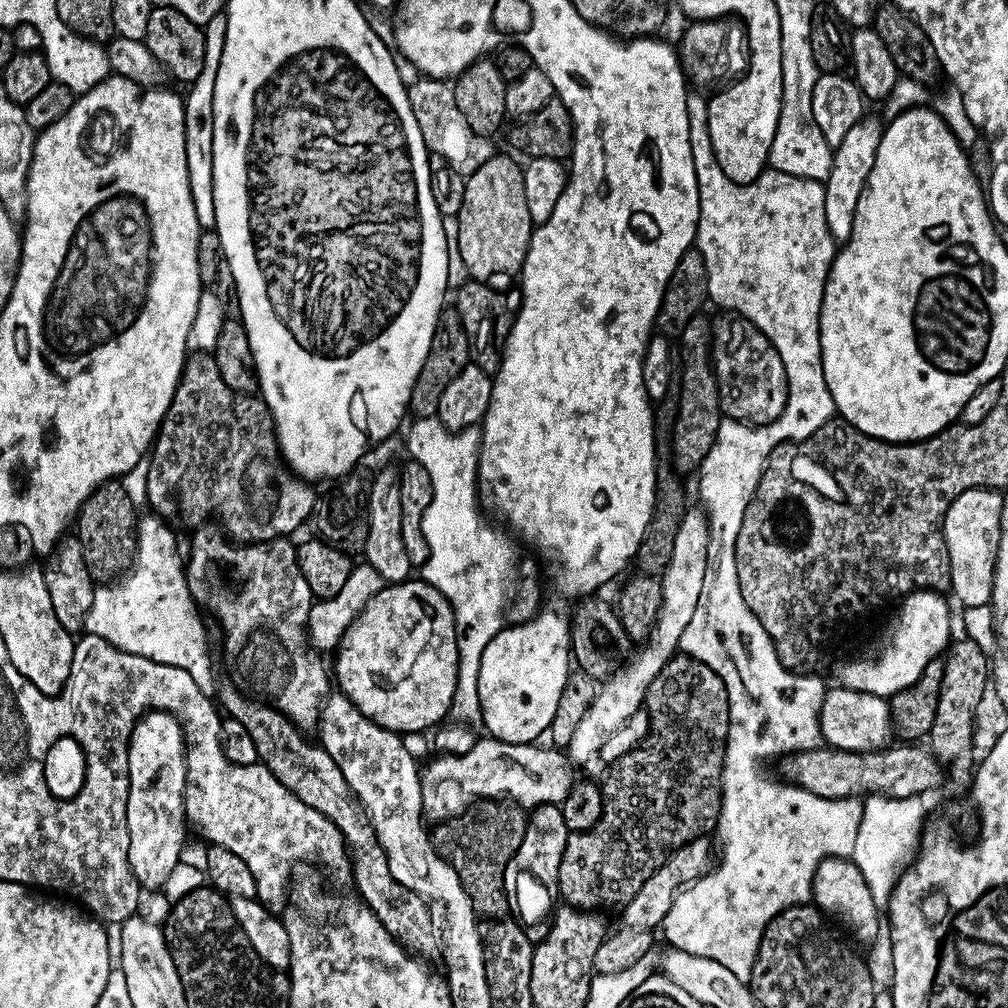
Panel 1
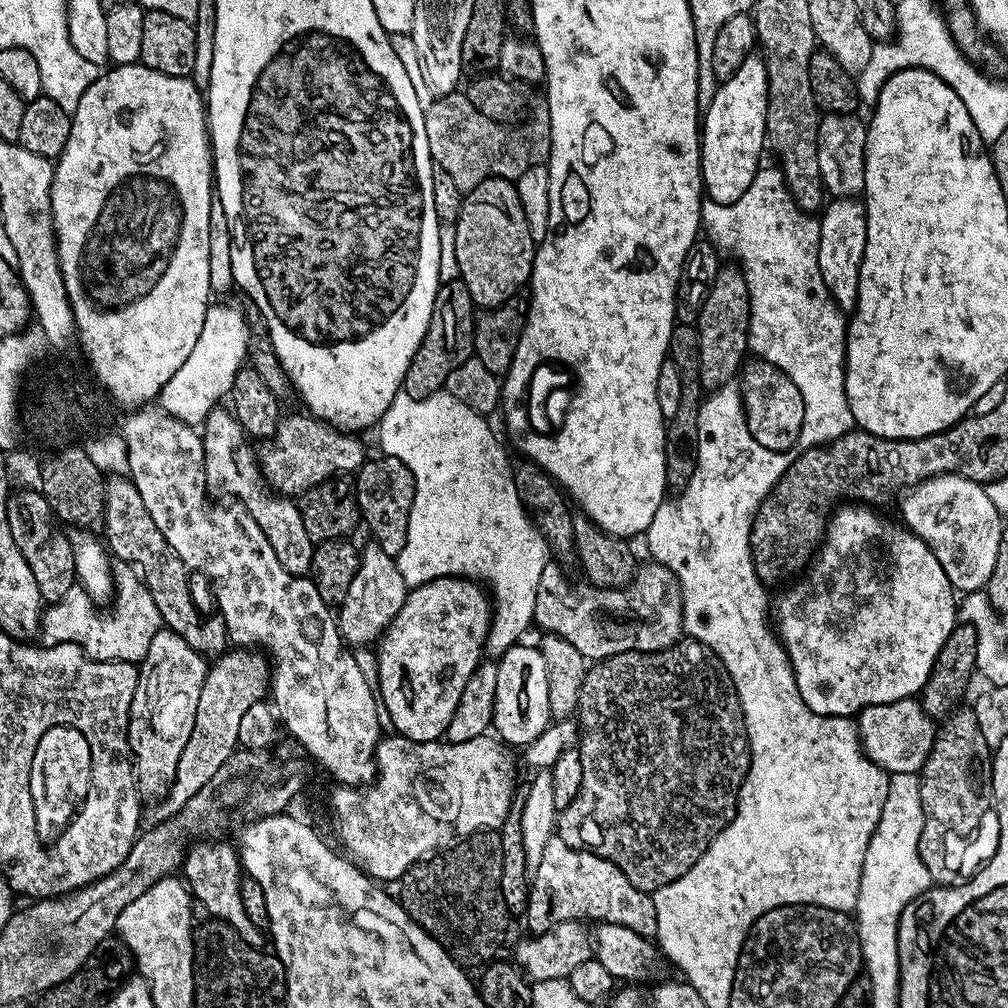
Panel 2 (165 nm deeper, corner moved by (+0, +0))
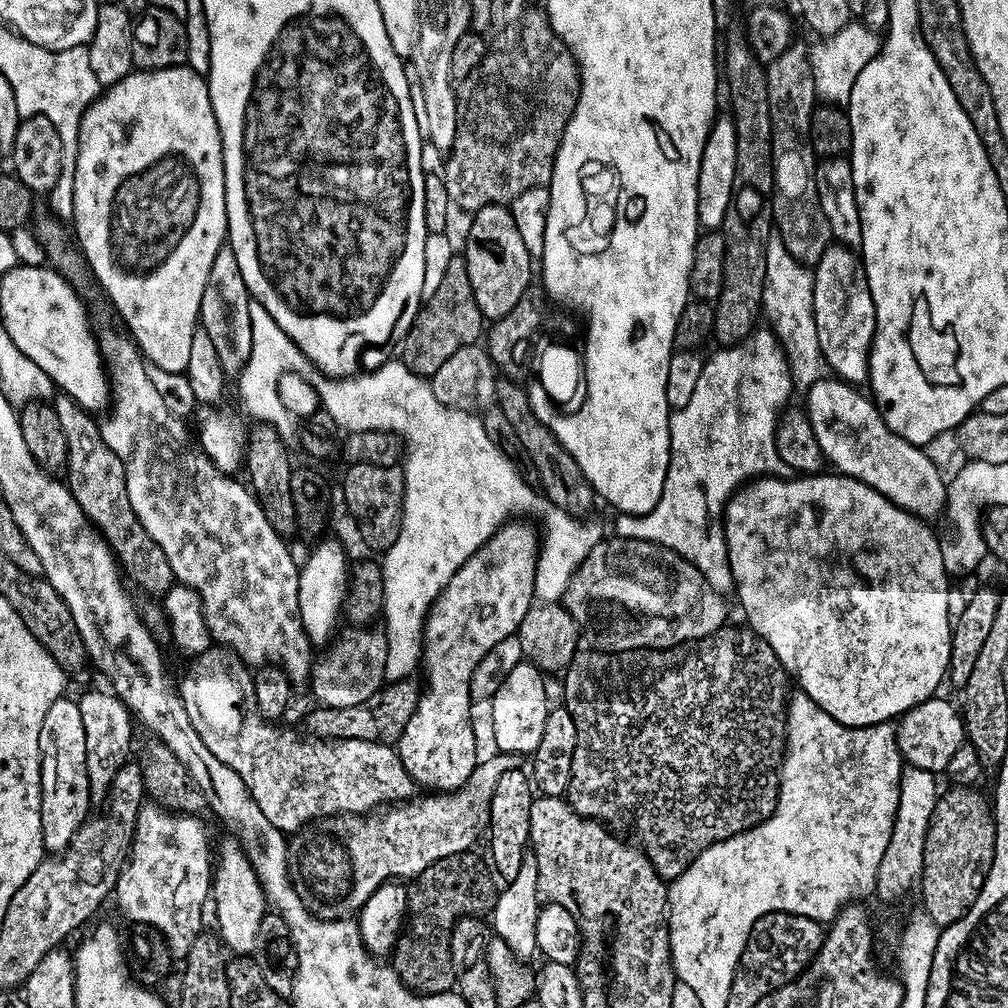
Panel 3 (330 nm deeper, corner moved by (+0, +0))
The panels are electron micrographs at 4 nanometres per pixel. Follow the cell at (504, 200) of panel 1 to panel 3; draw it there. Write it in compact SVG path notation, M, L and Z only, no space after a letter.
M487 204L477 212L471 213L472 225L468 228L468 241L464 244L462 255L466 262L466 270L470 274L470 286L474 286L474 302L478 302L478 310L484 315L485 321L501 320L510 310L514 310L518 298L533 283L532 264L534 258L530 250L522 243L518 234L518 226L514 226L511 207L503 204Z

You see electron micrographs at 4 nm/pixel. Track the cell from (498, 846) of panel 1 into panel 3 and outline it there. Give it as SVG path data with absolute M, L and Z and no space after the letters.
M469 850L433 860L426 870L415 876L408 888L406 931L397 938L390 963L400 981L421 996L455 989L456 971L448 941L452 927L465 918L491 913L495 906L498 888L492 885L493 877L480 869L474 853Z

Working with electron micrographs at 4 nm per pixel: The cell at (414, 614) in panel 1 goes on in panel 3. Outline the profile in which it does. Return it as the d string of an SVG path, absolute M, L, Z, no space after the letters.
M509 522L498 529L454 575L447 577L423 621L426 687L414 714L410 714L410 722L406 722L398 751L413 785L428 788L424 790L451 794L468 783L478 763L470 694L474 666L502 638L519 633L522 618L533 606L538 532L528 524L516 523L520 522Z

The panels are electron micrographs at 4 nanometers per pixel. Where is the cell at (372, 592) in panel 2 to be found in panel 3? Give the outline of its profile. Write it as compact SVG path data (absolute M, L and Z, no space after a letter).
M348 626L327 645L324 657L315 661L310 677L310 689L316 695L315 703L325 708L345 708L366 702L370 694L383 688L386 681L387 635L372 626Z

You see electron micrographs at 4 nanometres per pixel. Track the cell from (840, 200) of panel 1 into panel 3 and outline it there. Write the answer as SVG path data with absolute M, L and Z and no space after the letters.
M829 244L822 258L814 266L814 326L818 326L818 346L822 346L825 365L831 371L833 368L836 371L833 373L845 384L863 385L868 378L868 359L876 333L876 311L861 257L853 249L845 248L842 244Z

